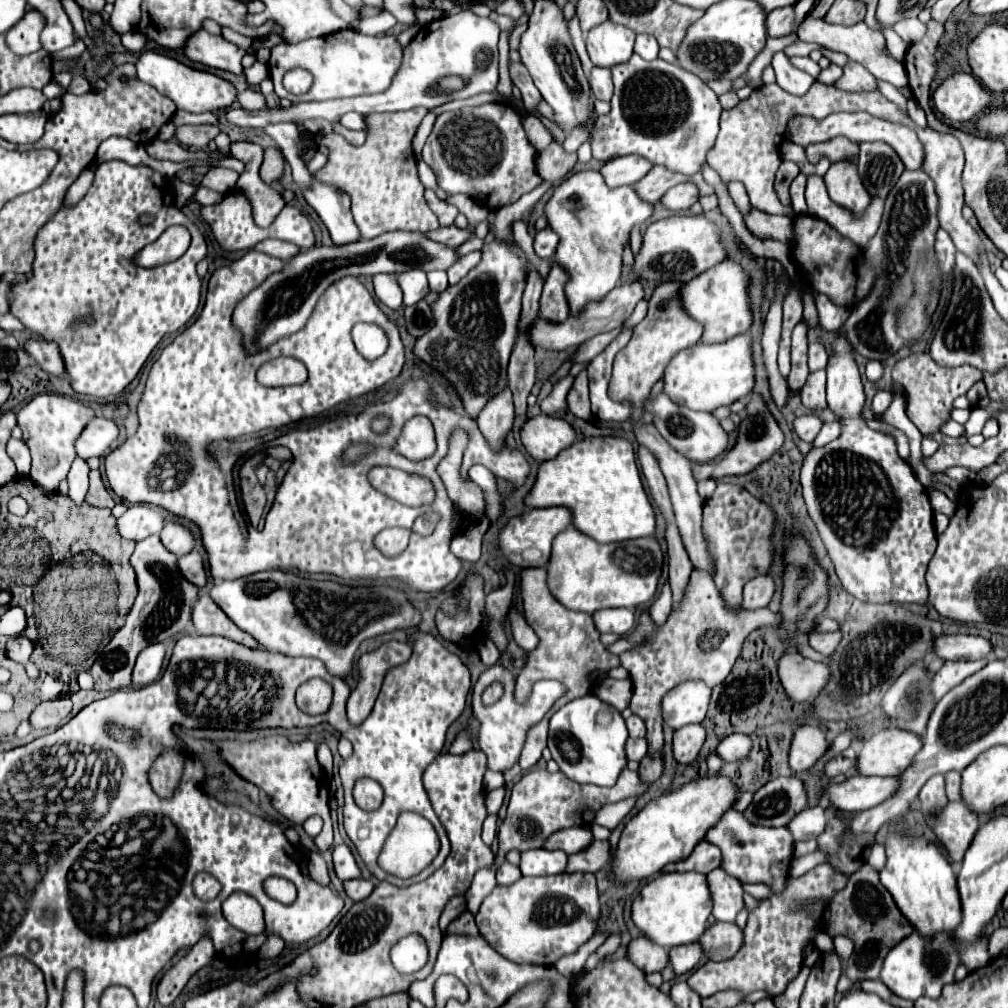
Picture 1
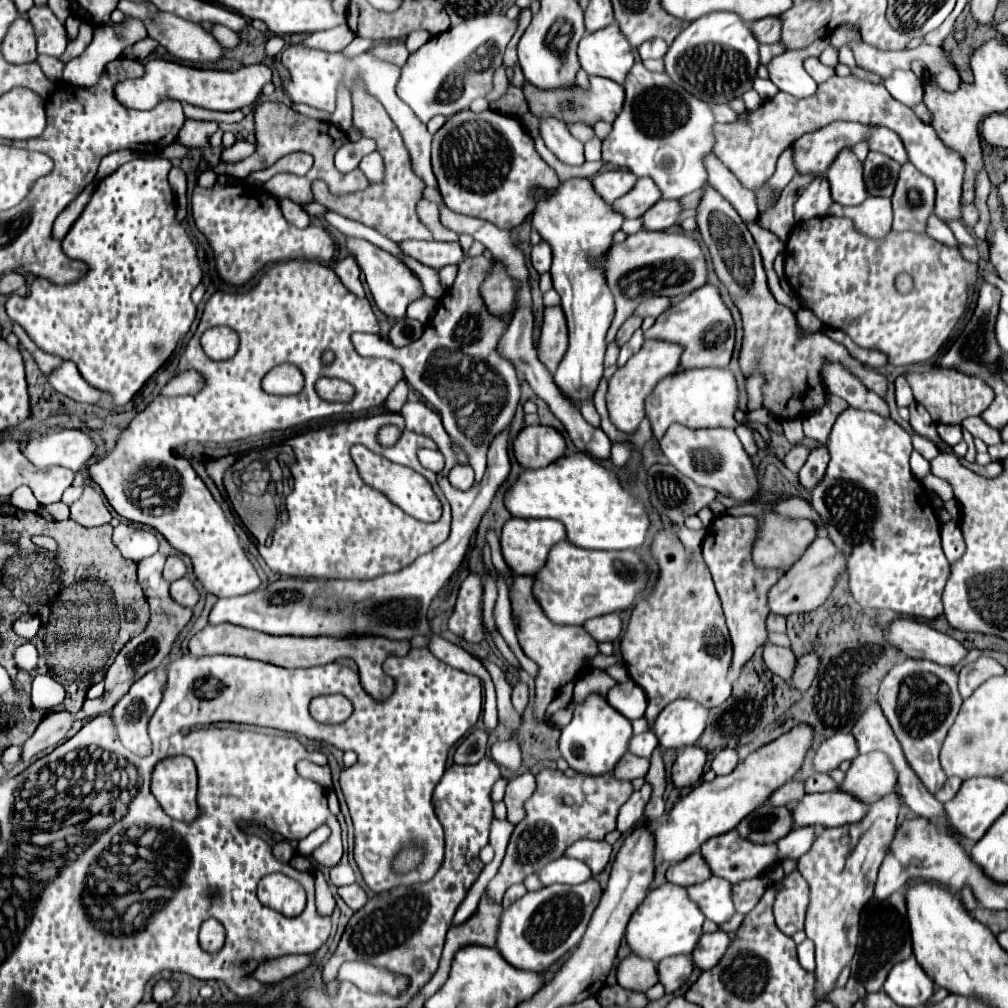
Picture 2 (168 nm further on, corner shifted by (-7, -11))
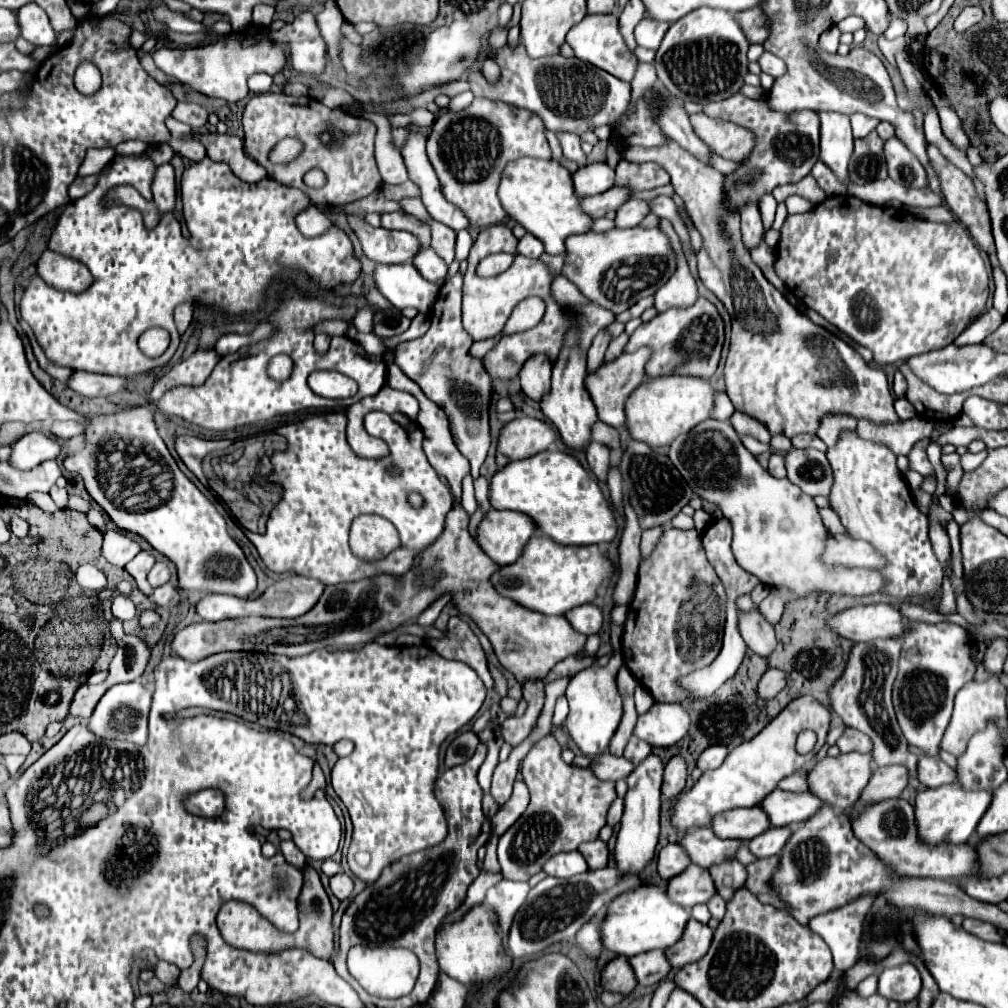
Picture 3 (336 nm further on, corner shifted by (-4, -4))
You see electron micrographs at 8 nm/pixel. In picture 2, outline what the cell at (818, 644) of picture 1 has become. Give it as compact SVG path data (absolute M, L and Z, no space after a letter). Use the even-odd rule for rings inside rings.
M805 654L803 658L799 658L795 664L789 686L799 690L799 692L805 692L817 674L817 666L819 666L819 660L813 654Z

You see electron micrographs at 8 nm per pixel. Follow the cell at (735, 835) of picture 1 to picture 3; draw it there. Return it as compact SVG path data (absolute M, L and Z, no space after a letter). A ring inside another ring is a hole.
M700 827L700 829L686 833L686 837L682 839L680 845L686 849L692 863L708 869L716 863L736 859L736 851L742 845L746 845L746 841L720 839L718 835L714 835L714 831L710 827Z

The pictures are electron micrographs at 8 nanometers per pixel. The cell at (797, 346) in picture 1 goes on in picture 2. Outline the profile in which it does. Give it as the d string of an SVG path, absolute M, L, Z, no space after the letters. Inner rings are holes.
M803 306L797 312L797 322L805 332L819 332L823 328L823 324L815 318L815 314L811 314L811 310L805 310Z

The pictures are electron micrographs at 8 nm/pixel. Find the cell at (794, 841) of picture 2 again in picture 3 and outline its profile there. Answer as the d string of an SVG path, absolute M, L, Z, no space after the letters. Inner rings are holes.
M770 827L770 831L758 835L750 841L750 851L758 859L778 855L784 849L784 843L788 843L788 835L792 835L790 827Z

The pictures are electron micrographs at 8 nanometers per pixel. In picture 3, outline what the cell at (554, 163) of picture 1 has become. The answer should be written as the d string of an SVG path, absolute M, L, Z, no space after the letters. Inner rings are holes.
M556 133L560 145L562 145L562 151L564 151L564 157L584 165L586 163L586 155L584 151L580 149L580 137L578 135L572 135L572 133Z

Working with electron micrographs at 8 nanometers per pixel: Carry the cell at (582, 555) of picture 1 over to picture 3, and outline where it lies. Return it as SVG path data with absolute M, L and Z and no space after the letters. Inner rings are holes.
M534 533L520 559L494 573L492 583L496 591L500 591L500 595L514 599L528 609L544 615L564 615L578 605L594 601L598 589L608 583L614 573L614 563L610 563L606 553L600 551L598 545L570 547L560 545L542 533Z

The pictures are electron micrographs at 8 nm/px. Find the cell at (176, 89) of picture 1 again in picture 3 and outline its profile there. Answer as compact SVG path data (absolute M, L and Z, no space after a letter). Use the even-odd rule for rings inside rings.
M224 39L216 41L206 47L196 47L196 49L158 49L152 51L152 59L158 69L164 73L178 77L184 85L192 87L194 91L212 97L212 99L224 99L228 103L236 103L248 95L248 77L254 73L268 73L276 75L284 63L284 51L278 49L272 41L264 39L254 47L242 47L240 41L236 39Z

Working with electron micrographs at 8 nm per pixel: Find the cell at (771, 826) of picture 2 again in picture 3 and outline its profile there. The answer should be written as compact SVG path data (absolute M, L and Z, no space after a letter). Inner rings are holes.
M756 805L750 809L736 809L736 811L726 811L718 815L712 823L712 829L722 839L750 841L756 835L762 835L764 831L770 829L770 819L764 813L764 809Z

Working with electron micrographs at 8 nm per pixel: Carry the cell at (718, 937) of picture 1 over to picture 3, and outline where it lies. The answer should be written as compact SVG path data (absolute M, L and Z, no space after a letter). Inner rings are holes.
M690 919L686 925L686 935L674 947L666 949L670 965L674 969L680 969L688 963L694 963L696 959L702 959L704 953L708 953L712 935L714 931L708 925L698 923L696 919Z

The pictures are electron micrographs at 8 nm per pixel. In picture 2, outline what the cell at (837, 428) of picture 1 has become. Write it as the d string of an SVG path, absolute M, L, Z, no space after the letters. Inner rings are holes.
M817 446L809 452L807 462L803 464L803 468L799 470L799 482L807 488L813 490L825 476L829 464L829 454L827 454L827 446Z

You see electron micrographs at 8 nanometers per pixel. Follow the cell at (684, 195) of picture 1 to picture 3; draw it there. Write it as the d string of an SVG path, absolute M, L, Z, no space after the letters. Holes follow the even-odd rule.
M630 199L616 211L616 227L636 227L650 213L650 203L642 199Z

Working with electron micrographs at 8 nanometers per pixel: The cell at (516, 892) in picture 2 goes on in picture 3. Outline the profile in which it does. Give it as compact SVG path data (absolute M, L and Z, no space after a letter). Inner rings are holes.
M502 879L498 885L494 885L486 893L486 903L498 915L498 931L500 931L502 939L506 939L516 911L526 901L528 889L530 889L528 883L516 883L516 881Z

